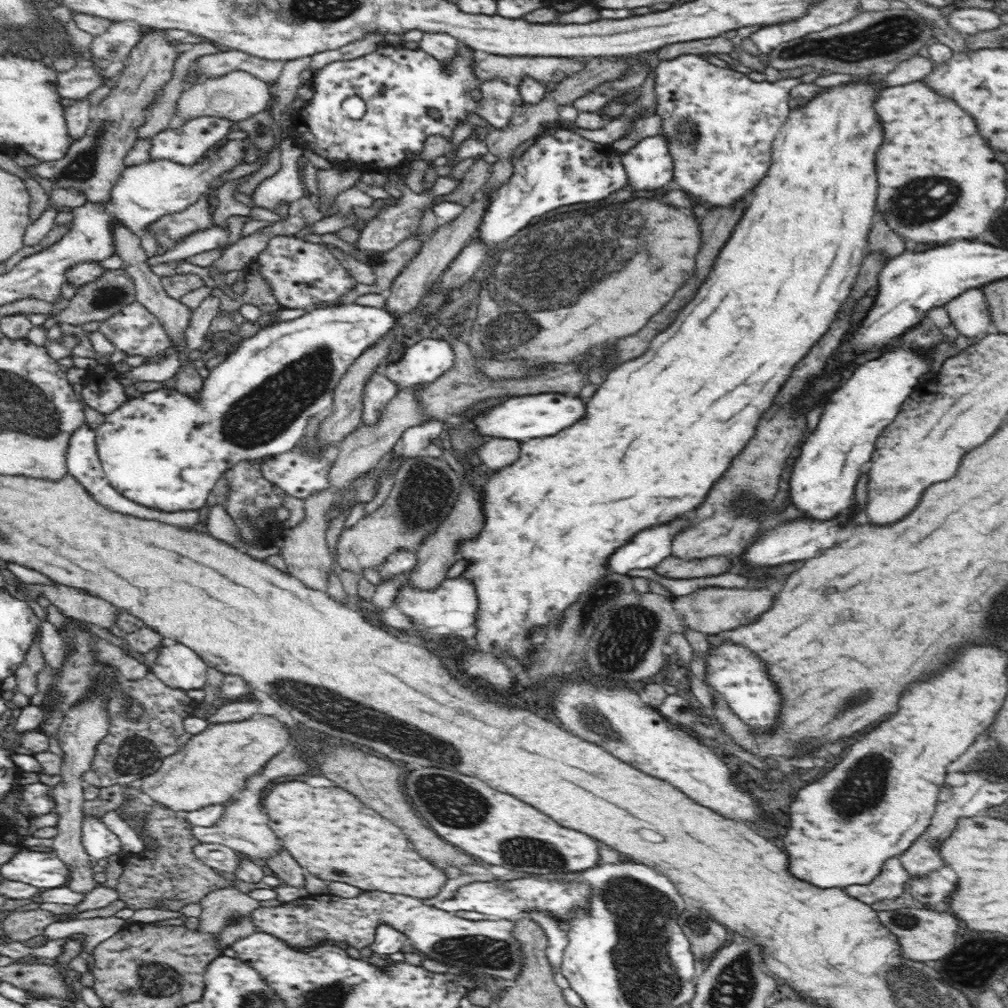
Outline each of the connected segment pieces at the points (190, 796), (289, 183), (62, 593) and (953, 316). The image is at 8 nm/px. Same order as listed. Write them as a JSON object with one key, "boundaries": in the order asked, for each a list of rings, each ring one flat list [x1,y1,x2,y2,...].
{"boundaries":[[[259,714,256,718,210,723,200,734,192,735,181,749,162,761,154,774,144,776,137,784,154,803,176,812,203,809,211,804,228,804,239,796,247,778,256,773,292,742,288,725,278,719]],[[293,138,280,143,281,166,278,172,262,180,250,196,255,206,274,212,282,202,293,203,307,196,298,175,298,160,303,156,304,148,295,144]],[[24,584,26,593,36,599,39,594,56,605,64,616,72,619,90,622,102,628,110,628,116,625,116,614,119,608,110,602,89,595,81,589,64,585,30,585]],[[972,288,944,304,951,322,966,338,981,338,988,332,991,314,982,289]]]}

